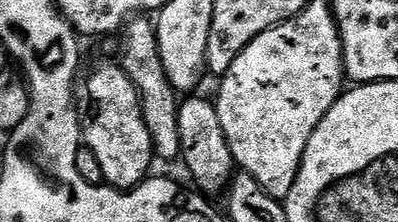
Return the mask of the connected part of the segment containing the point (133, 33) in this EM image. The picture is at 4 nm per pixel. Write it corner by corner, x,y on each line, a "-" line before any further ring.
133,17
124,24
125,53
119,58
119,65
131,77
131,85
139,93
143,121
147,125
147,133
151,133
153,154
158,160
181,159
181,141
179,137
179,93
171,85
171,77
167,77
167,69
163,69
163,57
159,53
159,41
154,20
149,17

